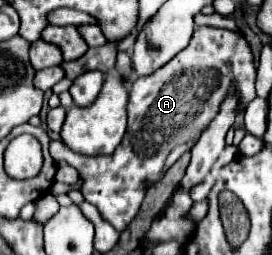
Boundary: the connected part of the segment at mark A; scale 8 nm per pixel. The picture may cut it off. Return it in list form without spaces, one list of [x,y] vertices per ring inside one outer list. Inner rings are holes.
[[[198,27],[190,45],[178,53],[172,61],[156,69],[146,77],[138,77],[132,83],[127,104],[127,129],[124,141],[112,155],[86,157],[72,151],[64,141],[50,141],[52,159],[64,159],[82,177],[82,193],[102,217],[116,229],[124,231],[136,217],[148,185],[158,183],[164,173],[196,143],[202,131],[218,115],[222,101],[228,95],[236,95],[236,113],[242,113],[246,105],[256,97],[254,89],[256,67],[248,39],[242,31]]]

